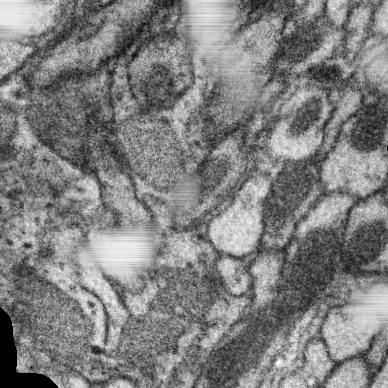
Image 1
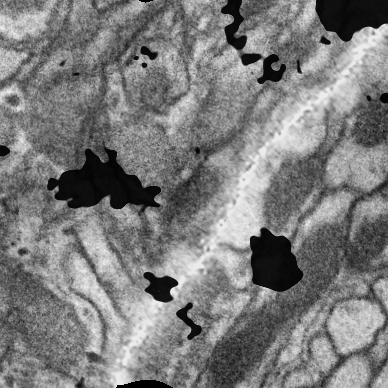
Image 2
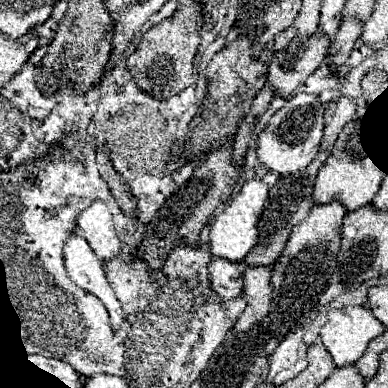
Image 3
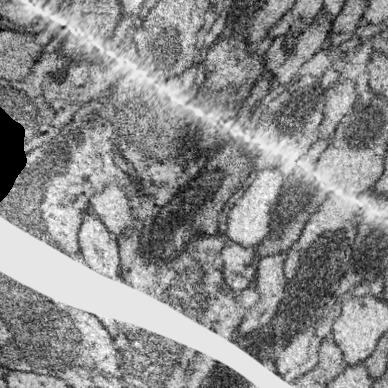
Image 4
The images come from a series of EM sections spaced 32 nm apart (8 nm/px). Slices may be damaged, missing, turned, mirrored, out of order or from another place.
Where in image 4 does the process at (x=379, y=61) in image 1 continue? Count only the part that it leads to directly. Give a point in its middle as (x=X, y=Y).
(x=385, y=77)

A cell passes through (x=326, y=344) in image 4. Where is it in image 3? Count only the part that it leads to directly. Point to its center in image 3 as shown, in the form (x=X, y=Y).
(x=321, y=368)

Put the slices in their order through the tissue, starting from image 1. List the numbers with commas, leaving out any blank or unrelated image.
1, 2, 3, 4

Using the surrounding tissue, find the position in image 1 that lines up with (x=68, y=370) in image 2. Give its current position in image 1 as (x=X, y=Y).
(x=73, y=364)

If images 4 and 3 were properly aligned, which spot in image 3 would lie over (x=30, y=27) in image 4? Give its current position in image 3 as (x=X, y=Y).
(x=17, y=35)

